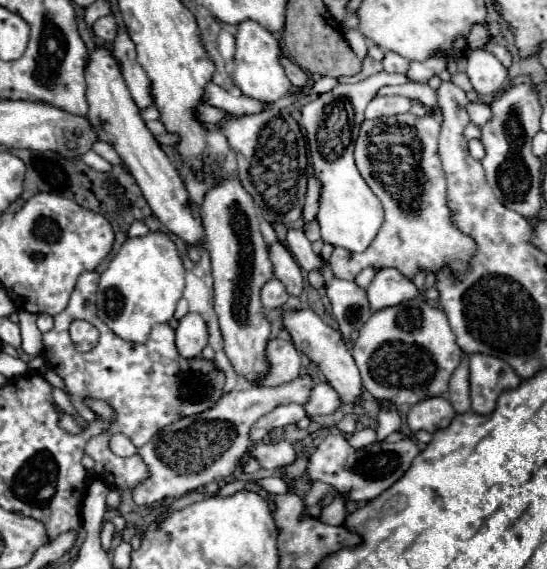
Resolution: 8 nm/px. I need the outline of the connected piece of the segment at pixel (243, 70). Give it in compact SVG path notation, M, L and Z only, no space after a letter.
M255 21L239 23L233 81L243 91L243 95L265 101L265 103L273 103L273 101L285 97L287 93L291 93L291 81L287 79L285 69L279 61L281 55L283 55L283 49L273 33L269 33L267 29L263 29Z

